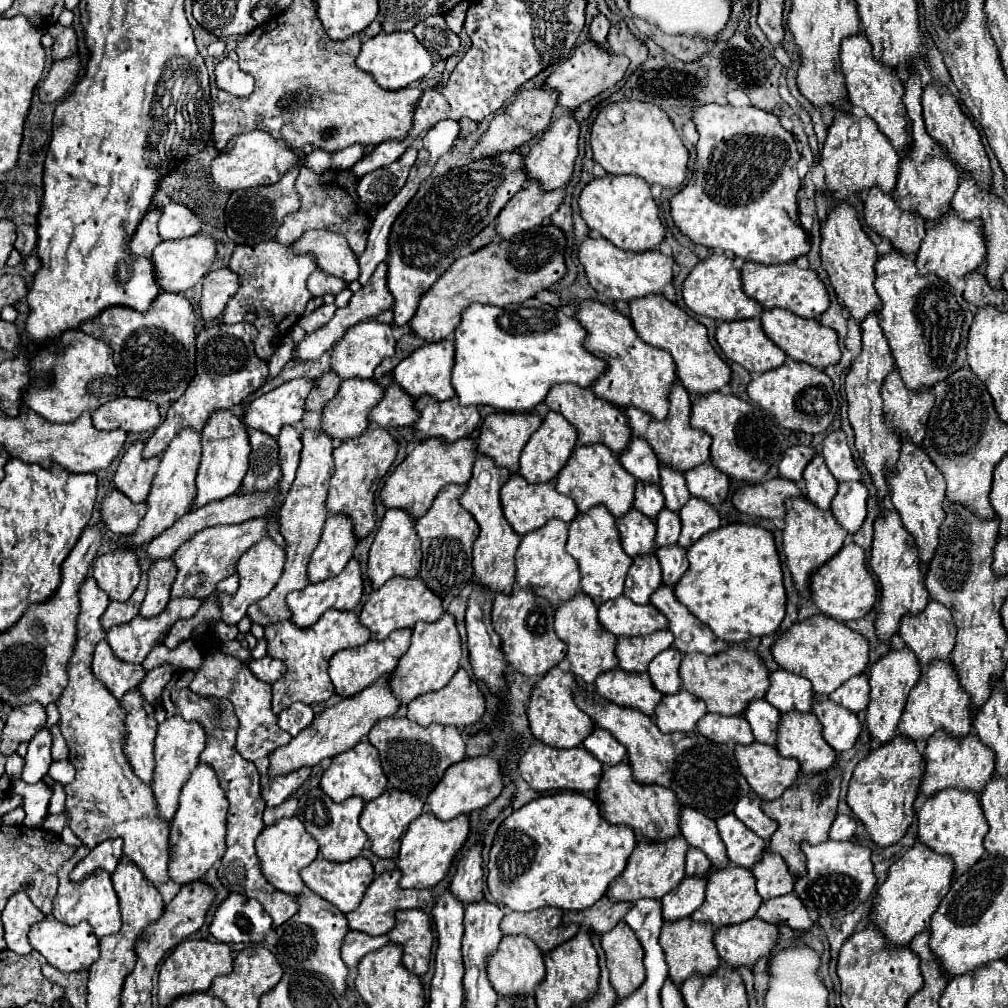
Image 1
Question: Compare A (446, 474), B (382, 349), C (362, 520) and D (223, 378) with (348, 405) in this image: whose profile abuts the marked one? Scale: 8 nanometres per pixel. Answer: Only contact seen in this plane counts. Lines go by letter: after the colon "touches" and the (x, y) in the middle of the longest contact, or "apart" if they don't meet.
A: apart
B: touches (357, 377)
C: touches (358, 436)
D: apart

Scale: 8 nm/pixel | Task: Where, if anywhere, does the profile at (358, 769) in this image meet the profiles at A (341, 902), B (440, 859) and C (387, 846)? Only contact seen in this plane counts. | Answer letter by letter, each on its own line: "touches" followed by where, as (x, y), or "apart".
A: apart
B: apart
C: touches (378, 796)

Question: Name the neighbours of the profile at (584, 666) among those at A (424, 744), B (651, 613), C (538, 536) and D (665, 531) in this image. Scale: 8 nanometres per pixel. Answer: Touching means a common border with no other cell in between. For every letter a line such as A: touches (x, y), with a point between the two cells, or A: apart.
A: apart
B: touches (601, 624)
C: touches (569, 599)
D: apart

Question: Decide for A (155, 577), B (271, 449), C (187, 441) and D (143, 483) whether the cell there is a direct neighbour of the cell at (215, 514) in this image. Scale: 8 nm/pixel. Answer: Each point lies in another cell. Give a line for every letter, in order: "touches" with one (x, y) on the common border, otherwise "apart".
A: touches (161, 559)
B: touches (257, 491)
C: touches (170, 525)
D: apart

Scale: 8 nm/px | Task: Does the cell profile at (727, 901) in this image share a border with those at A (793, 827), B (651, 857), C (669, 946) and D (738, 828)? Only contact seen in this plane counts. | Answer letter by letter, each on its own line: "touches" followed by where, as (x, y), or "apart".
A: apart
B: apart
C: touches (702, 921)
D: touches (740, 865)

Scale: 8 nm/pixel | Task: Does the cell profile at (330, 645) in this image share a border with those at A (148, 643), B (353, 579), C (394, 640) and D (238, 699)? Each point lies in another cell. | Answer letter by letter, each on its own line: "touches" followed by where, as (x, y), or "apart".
A: apart
B: touches (318, 618)
C: touches (333, 655)
D: touches (271, 701)

